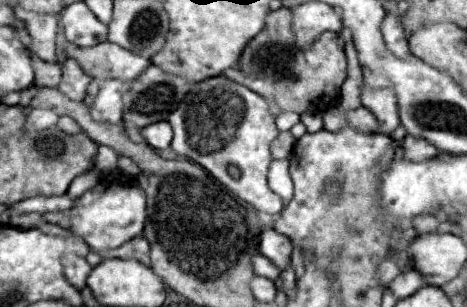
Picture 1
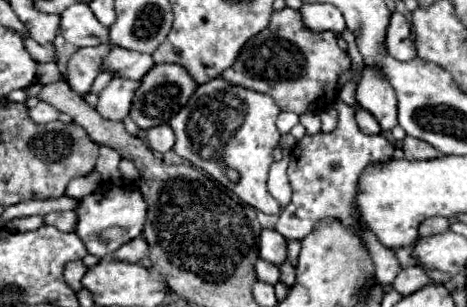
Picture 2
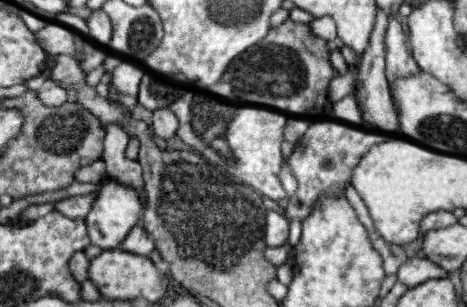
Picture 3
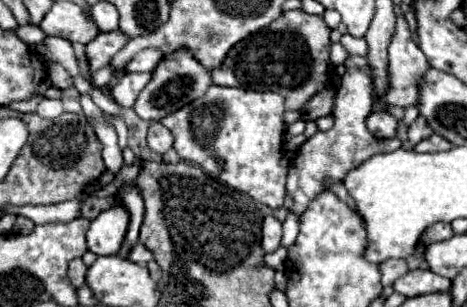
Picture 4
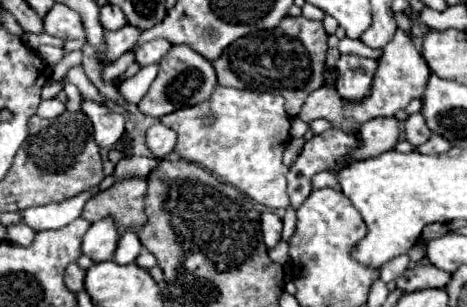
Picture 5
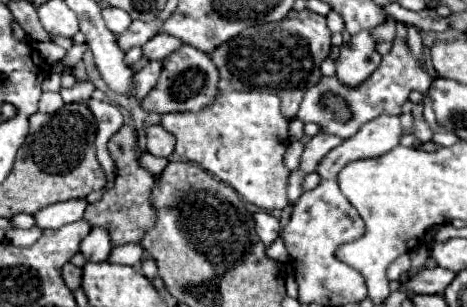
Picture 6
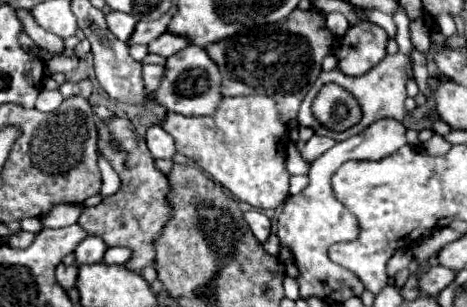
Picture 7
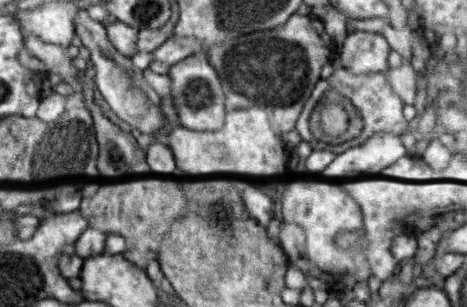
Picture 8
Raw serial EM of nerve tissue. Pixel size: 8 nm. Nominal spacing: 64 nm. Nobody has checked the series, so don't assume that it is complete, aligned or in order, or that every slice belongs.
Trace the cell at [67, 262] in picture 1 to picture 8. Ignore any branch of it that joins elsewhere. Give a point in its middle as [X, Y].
[69, 266]

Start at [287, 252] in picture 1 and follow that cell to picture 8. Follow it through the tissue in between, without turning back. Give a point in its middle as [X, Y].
[259, 206]

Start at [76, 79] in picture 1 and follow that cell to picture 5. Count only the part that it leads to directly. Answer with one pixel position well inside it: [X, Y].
[118, 43]

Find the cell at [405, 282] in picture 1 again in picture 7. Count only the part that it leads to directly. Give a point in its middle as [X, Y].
[432, 283]

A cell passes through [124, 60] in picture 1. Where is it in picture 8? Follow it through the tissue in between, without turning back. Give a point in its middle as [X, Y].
[178, 49]

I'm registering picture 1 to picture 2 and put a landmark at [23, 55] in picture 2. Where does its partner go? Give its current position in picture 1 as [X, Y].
[23, 53]

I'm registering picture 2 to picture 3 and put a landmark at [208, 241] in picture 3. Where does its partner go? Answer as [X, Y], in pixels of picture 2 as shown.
[204, 253]

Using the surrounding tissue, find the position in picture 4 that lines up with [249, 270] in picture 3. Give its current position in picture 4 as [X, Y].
[244, 278]

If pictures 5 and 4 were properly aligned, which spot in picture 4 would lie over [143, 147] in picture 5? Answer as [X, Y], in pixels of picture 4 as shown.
[143, 148]

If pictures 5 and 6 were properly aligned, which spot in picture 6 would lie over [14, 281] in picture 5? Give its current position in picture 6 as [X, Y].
[13, 276]

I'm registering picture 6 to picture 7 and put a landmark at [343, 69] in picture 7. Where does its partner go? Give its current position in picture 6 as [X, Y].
[341, 69]

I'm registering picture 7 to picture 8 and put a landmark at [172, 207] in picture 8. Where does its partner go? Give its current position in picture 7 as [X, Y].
[174, 220]

